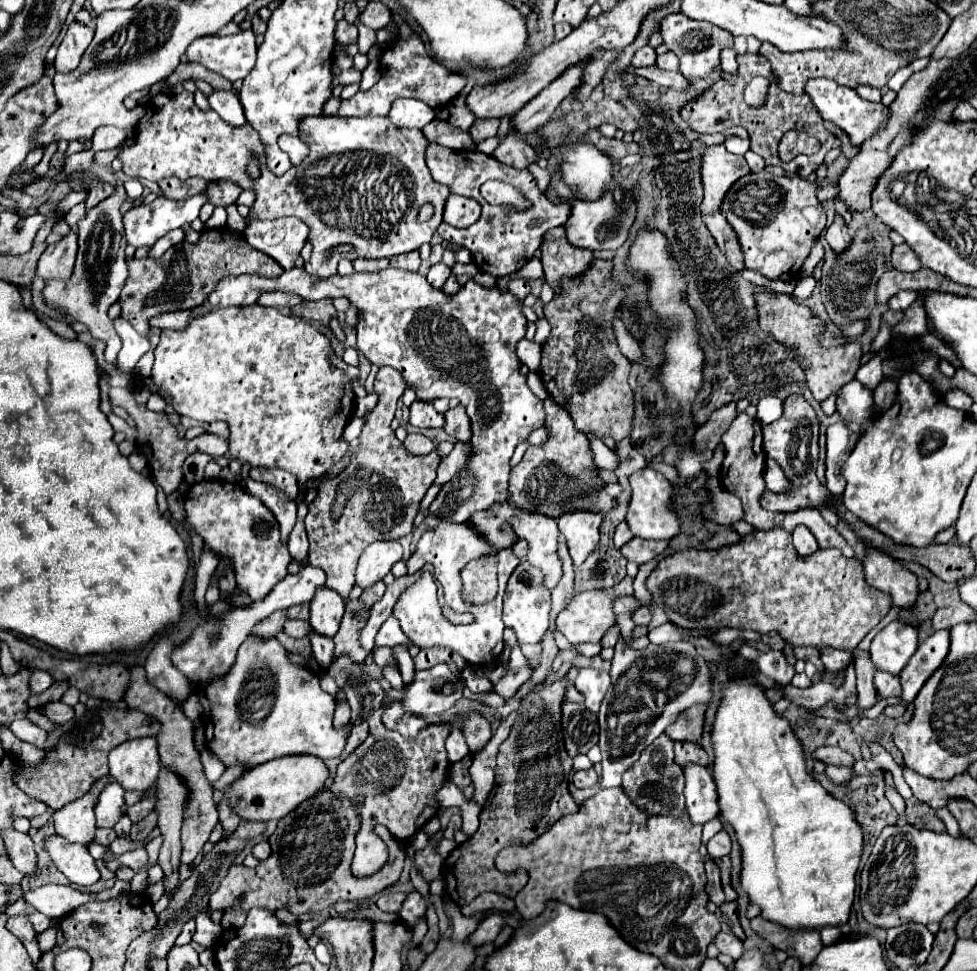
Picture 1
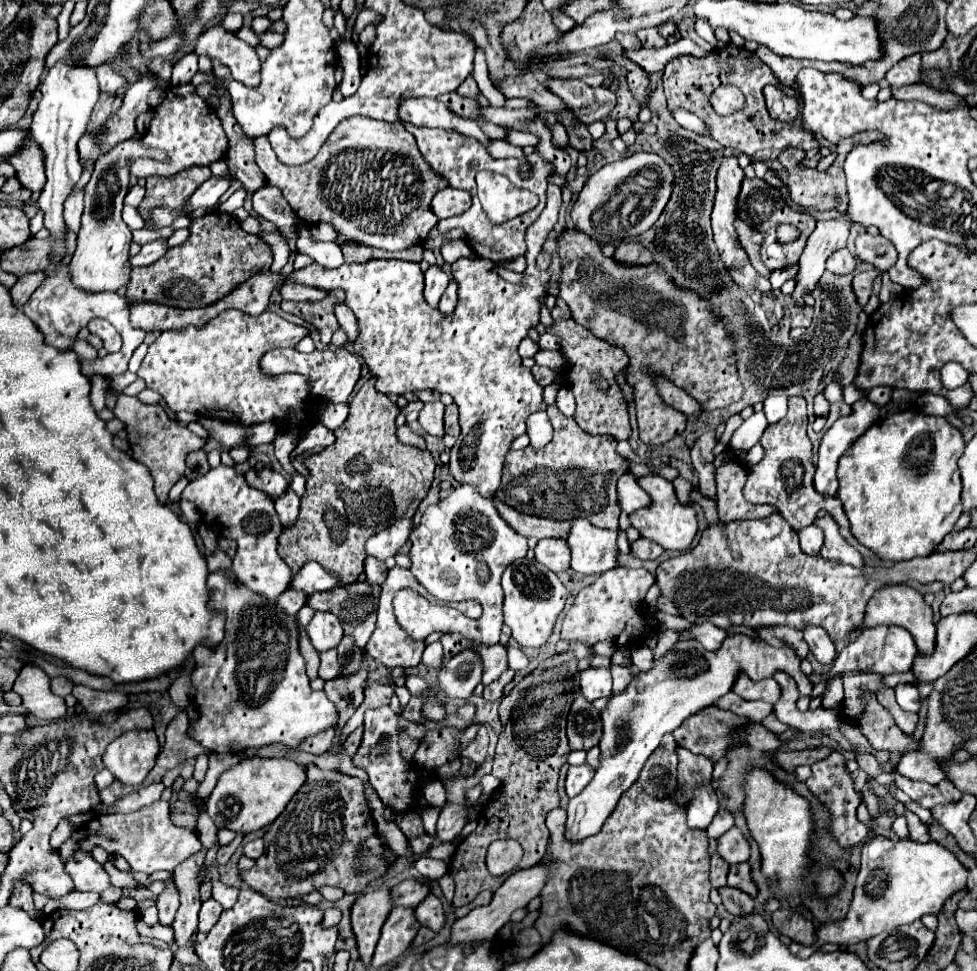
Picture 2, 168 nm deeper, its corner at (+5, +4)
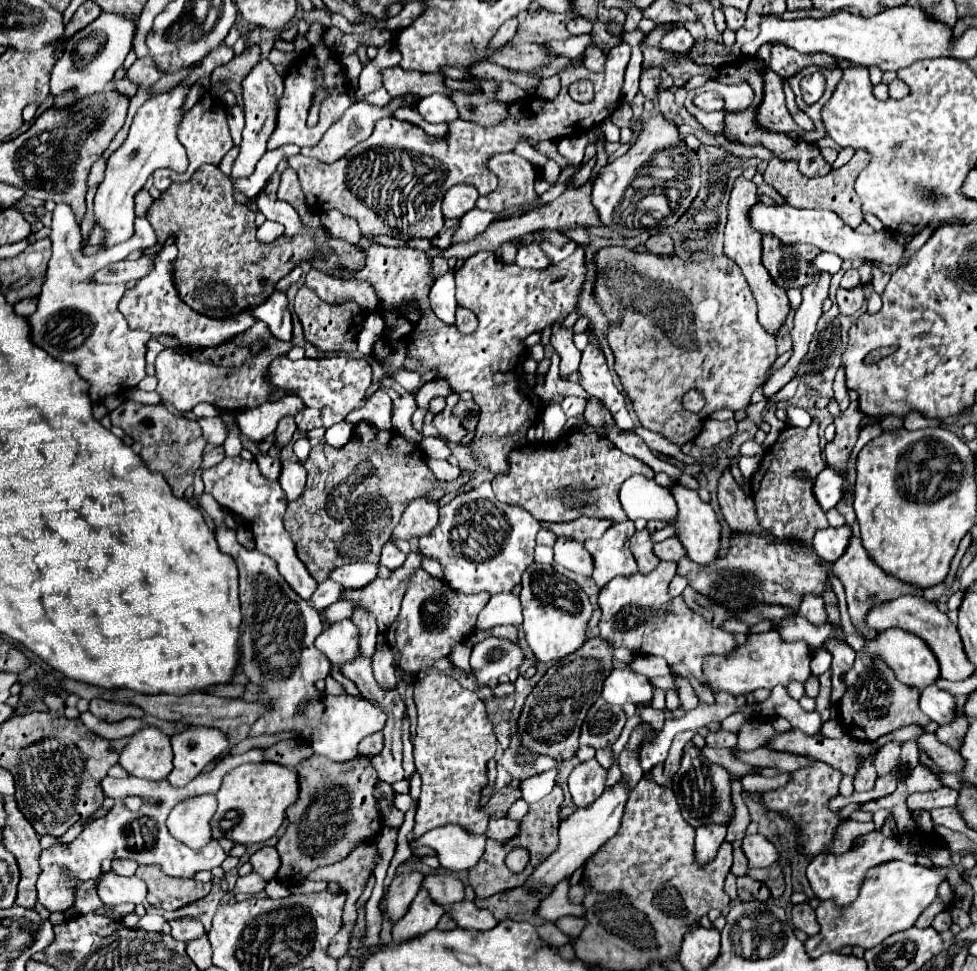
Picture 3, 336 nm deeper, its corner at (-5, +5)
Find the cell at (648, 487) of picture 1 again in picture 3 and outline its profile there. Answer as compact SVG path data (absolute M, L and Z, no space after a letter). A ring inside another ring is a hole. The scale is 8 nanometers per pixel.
M675 485L671 491L679 505L675 527L679 529L681 543L687 547L687 557L703 565L713 563L719 557L721 539L721 525L713 507L687 487Z

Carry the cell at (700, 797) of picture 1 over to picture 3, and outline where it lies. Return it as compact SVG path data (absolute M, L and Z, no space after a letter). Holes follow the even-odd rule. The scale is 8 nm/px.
M711 825L711 827L701 827L697 829L695 837L695 861L699 865L711 863L725 839L725 825Z

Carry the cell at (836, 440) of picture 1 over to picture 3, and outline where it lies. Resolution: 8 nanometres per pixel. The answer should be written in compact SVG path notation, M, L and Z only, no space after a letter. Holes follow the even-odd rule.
M825 467L813 481L813 495L823 511L833 509L843 495L843 479L831 467Z

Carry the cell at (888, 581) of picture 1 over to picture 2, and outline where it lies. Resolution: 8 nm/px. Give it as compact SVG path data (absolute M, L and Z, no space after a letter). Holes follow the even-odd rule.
M887 584L885 588L879 588L873 598L869 600L865 624L863 626L879 626L879 624L895 624L901 628L907 628L921 652L933 652L935 644L935 624L933 624L933 610L929 604L925 604L923 594L907 584Z

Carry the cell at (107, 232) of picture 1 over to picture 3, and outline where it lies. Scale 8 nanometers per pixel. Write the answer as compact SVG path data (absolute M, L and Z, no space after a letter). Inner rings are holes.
M225 45L217 47L199 65L191 67L189 75L183 81L179 81L177 87L149 99L143 107L139 107L139 111L131 123L127 139L109 157L105 177L99 183L99 189L95 195L95 217L97 217L97 225L105 229L105 247L113 247L121 241L127 241L133 235L133 221L135 221L133 199L135 199L137 191L143 189L145 181L149 179L149 175L155 169L159 169L159 167L169 167L175 171L187 169L187 155L185 155L185 151L177 139L177 129L179 129L179 123L185 115L185 111L183 111L185 97L187 97L191 85L199 77L203 77L205 73L213 71L219 65L229 63L233 57L235 57L235 53L231 47L225 47Z

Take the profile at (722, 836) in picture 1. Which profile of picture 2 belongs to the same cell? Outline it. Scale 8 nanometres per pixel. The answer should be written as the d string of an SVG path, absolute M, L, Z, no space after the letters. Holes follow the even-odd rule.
M731 828L727 830L721 838L717 838L717 854L729 862L729 864L739 864L745 862L749 858L749 844L743 838L743 834L739 832L739 828Z

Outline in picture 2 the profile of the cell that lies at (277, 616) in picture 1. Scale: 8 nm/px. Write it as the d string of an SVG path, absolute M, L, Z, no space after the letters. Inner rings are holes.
M285 590L285 592L277 598L275 604L277 604L277 608L283 610L285 614L293 616L293 614L299 612L299 608L305 604L305 600L307 600L307 594L303 594L303 592L289 592L289 590Z

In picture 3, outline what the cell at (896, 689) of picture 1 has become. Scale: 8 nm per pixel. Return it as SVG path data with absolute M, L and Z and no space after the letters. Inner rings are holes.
M931 685L921 693L921 703L919 705L921 705L921 711L925 715L929 715L939 725L953 723L955 717L957 717L955 697L949 691L939 689L937 685Z

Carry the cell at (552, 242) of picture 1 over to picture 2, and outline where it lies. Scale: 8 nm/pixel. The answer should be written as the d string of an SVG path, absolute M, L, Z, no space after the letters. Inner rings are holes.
M565 230L557 238L557 256L561 258L559 298L567 302L577 322L591 328L591 332L599 338L621 346L631 358L625 372L627 380L635 388L639 438L645 444L661 446L685 428L685 414L673 410L661 400L657 388L651 382L653 374L663 374L665 378L669 378L675 386L693 396L705 410L725 408L741 400L743 386L737 378L735 360L731 358L735 346L729 342L723 324L717 324L715 316L709 312L709 302L701 300L697 292L677 292L677 288L669 284L669 276L655 262L647 266L623 266L613 262L613 258L605 258L603 252L599 254L599 244L577 230Z

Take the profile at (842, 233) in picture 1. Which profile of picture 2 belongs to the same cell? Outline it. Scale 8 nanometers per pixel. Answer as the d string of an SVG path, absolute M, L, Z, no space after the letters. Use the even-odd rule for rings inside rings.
M839 248L827 258L827 270L835 274L849 274L855 268L855 256L847 248Z

